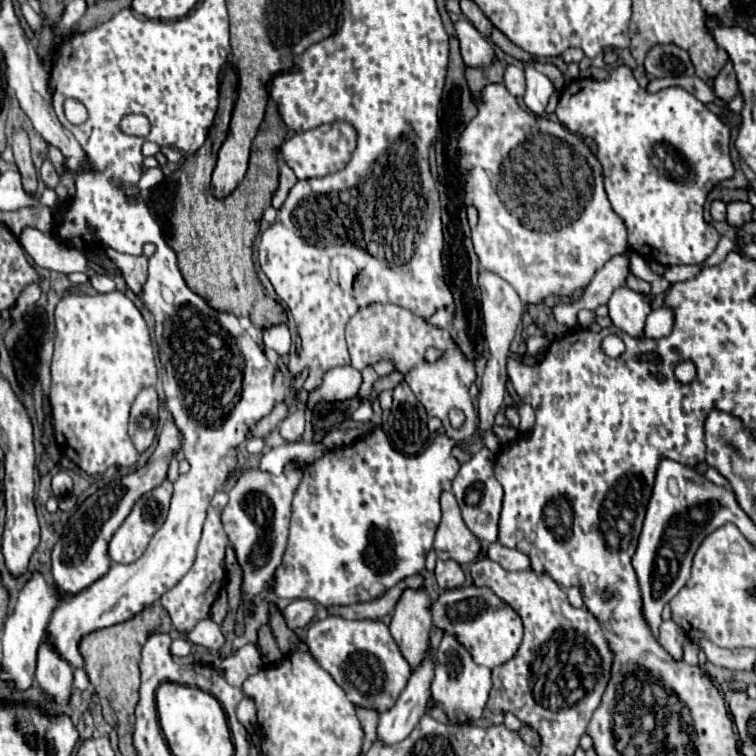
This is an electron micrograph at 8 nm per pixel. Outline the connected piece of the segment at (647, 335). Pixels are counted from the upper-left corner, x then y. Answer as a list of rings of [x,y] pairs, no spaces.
[[[662,307],[654,309],[648,315],[646,329],[644,329],[644,333],[642,333],[640,339],[662,339],[662,337],[670,335],[672,323],[674,323],[674,317],[672,317],[670,309],[662,309]]]

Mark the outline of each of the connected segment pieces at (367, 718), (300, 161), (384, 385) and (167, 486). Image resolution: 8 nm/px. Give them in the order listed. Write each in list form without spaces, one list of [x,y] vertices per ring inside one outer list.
[[[358,709],[358,719],[362,723],[362,729],[364,729],[364,749],[362,753],[366,753],[372,743],[376,741],[376,729],[378,729],[378,711],[376,709]]]
[[[328,123],[304,133],[296,133],[282,145],[280,155],[294,169],[298,179],[308,179],[308,177],[322,177],[342,169],[350,161],[354,149],[356,149],[354,129],[348,123]]]
[[[394,371],[394,373],[390,373],[388,377],[380,377],[376,383],[374,383],[374,391],[378,391],[378,393],[382,393],[382,391],[386,391],[386,389],[394,389],[400,381],[404,381],[404,375],[400,373],[400,371]]]
[[[164,481],[160,487],[152,489],[150,493],[142,495],[136,505],[132,507],[130,515],[126,517],[126,521],[120,525],[120,529],[114,533],[110,545],[108,545],[108,555],[110,555],[110,561],[114,563],[134,563],[136,557],[140,557],[146,549],[146,545],[150,543],[150,537],[158,531],[158,527],[162,527],[162,523],[166,521],[166,513],[168,513],[168,507],[170,507],[170,497],[172,497],[172,483],[170,481]]]

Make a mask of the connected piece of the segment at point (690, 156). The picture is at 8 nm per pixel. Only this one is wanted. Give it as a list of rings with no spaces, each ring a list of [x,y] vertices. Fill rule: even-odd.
[[[618,65],[606,79],[574,79],[560,93],[556,107],[558,121],[572,133],[592,137],[598,145],[598,161],[604,169],[604,187],[614,211],[624,219],[628,229],[628,247],[648,263],[696,265],[704,263],[716,249],[716,233],[706,233],[702,215],[708,191],[722,179],[732,177],[730,161],[730,127],[708,111],[692,93],[682,87],[668,87],[658,93],[642,89],[628,65]]]

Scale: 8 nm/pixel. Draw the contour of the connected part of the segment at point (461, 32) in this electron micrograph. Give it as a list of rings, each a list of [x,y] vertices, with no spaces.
[[[458,19],[454,23],[456,37],[460,41],[460,53],[466,65],[470,67],[486,67],[496,57],[490,43],[478,33],[474,25],[470,25],[468,19]]]

